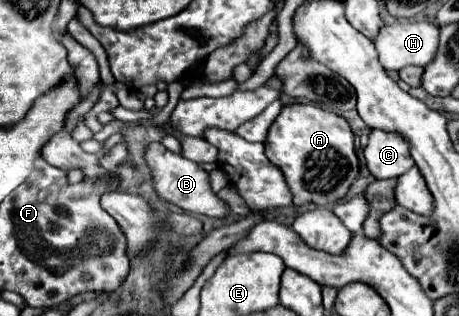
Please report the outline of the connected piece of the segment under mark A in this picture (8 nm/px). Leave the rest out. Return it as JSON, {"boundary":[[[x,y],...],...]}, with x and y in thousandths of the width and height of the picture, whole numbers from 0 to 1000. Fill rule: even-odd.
{"boundary":[[[634,326],[612,345],[586,402],[577,491],[617,541],[643,649],[725,649],[752,623],[782,547],[782,503],[769,472],[769,421],[760,389],[721,351],[664,326]]]}

